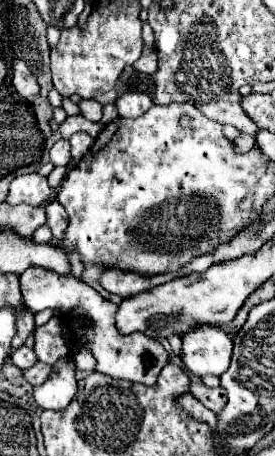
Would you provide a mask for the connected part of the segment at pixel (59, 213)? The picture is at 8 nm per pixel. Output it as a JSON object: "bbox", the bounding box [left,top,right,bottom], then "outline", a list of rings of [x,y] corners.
{"bbox":[45,201,69,241],"outline":[[[49,201],[45,205],[45,211],[47,211],[47,227],[53,231],[53,237],[59,241],[65,233],[67,221],[69,221],[67,213],[59,201]]]}

